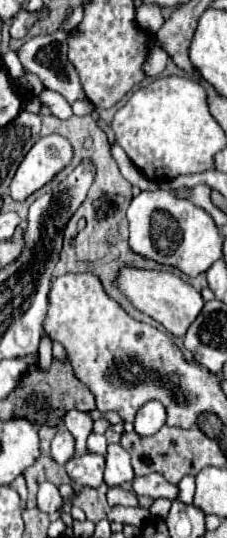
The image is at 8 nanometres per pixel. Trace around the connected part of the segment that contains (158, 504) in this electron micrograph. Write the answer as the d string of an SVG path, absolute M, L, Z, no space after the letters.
M160 498L160 500L154 500L152 502L152 506L148 508L148 512L150 512L150 516L152 518L166 518L168 516L168 510L170 510L170 500L164 500L164 498Z

